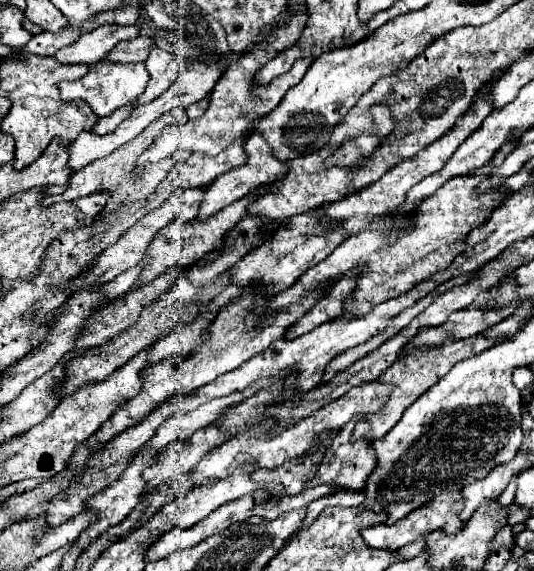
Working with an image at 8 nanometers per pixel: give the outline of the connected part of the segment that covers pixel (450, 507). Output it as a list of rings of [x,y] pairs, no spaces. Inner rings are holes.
[[[446,491],[440,497],[434,497],[432,501],[422,505],[422,509],[414,509],[414,513],[410,513],[410,517],[404,517],[402,521],[396,521],[394,525],[378,523],[378,525],[372,525],[372,527],[364,529],[362,537],[366,539],[366,543],[370,547],[396,551],[398,547],[404,547],[406,543],[412,543],[416,537],[420,537],[424,533],[430,533],[430,531],[436,531],[436,529],[446,529],[446,533],[462,529],[464,521],[458,517],[458,513],[462,509],[464,509],[464,495],[462,495],[462,491]]]

